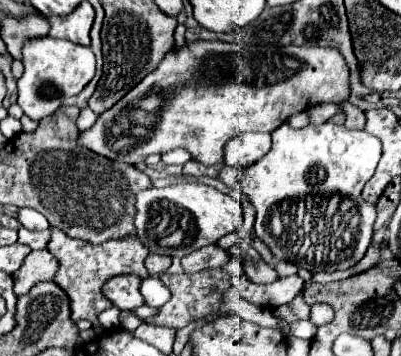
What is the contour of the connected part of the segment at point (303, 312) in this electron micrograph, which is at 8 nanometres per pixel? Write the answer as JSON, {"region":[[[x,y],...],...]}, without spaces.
{"region":[[[302,290],[288,306],[298,319],[306,319],[309,317],[310,307],[302,299]]]}

